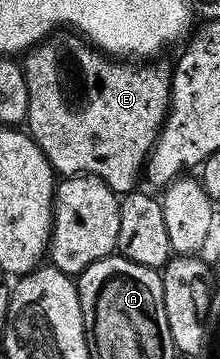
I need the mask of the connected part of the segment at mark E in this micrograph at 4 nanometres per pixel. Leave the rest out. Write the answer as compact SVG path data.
M56 31L39 42L22 58L25 83L29 87L29 111L26 132L41 147L45 159L56 174L68 177L99 177L117 195L132 192L159 138L171 104L171 75L168 66L159 63L124 63L88 43L74 31Z

